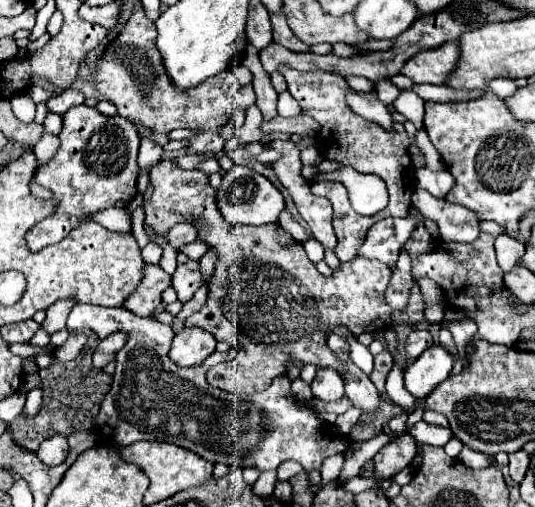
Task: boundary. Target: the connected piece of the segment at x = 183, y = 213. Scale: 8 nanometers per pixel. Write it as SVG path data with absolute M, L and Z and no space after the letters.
M162 160L152 168L150 182L152 196L144 202L144 224L162 236L172 226L190 222L198 230L198 240L218 252L216 270L208 282L208 300L184 324L210 332L218 342L228 342L238 352L234 360L238 370L230 372L230 380L210 378L208 384L230 384L230 394L252 394L266 390L290 366L314 364L342 374L344 364L326 344L332 328L342 324L352 334L364 334L380 332L400 320L422 320L426 304L418 286L410 292L406 312L394 312L386 304L384 290L390 282L390 268L380 260L360 256L342 264L334 278L326 278L308 260L304 246L280 224L250 228L226 224L218 206L214 206L216 192L208 186L204 172L182 170L172 160Z

